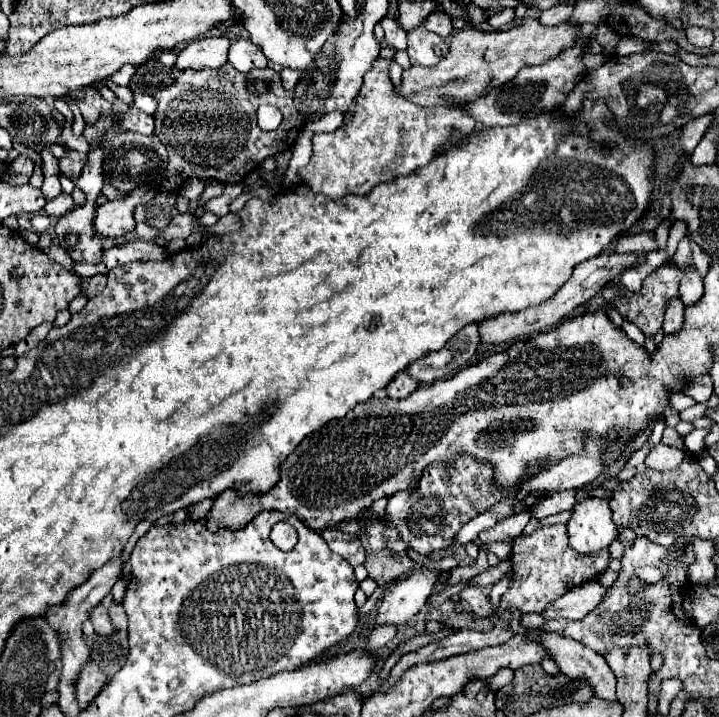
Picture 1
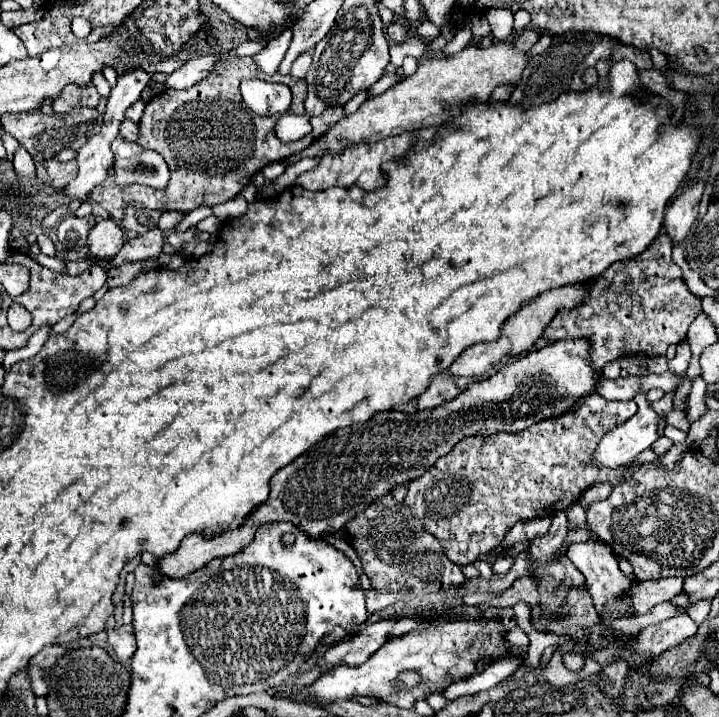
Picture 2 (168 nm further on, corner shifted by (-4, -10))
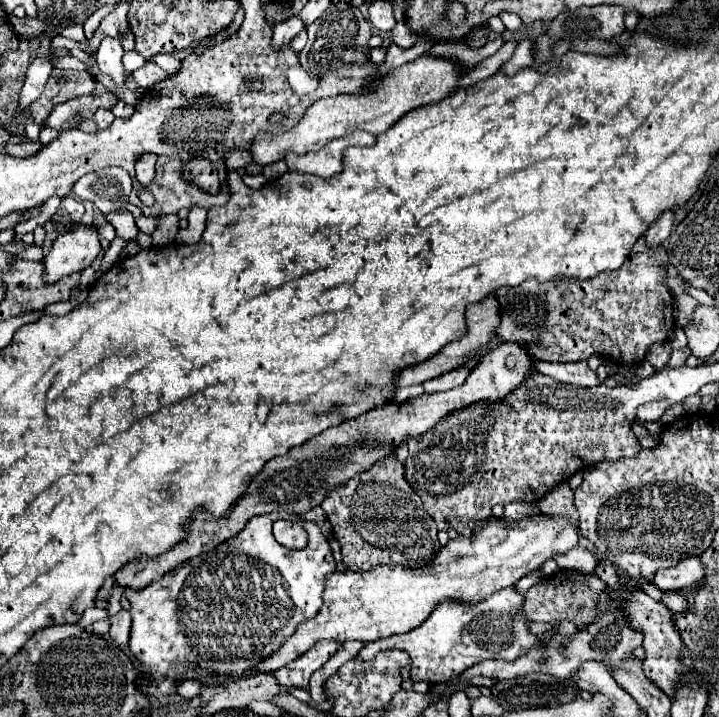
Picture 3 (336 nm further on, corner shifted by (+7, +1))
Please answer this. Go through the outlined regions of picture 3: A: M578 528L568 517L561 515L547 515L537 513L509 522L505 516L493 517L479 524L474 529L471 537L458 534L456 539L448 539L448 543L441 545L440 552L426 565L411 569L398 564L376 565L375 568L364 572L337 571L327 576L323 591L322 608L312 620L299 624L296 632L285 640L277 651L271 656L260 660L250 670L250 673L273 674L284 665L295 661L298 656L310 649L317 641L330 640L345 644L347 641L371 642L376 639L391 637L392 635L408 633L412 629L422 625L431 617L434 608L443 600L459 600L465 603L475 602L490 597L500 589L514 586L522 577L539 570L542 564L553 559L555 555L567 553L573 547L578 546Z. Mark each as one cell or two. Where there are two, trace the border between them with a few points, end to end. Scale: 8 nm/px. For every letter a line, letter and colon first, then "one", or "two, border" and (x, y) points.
A: one

